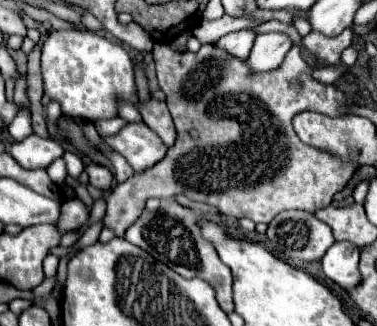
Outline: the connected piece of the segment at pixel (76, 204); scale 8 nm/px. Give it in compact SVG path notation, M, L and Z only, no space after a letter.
M66 200L60 208L60 220L56 222L56 228L64 234L64 232L72 232L78 230L82 224L86 224L88 220L88 210L82 204L82 200Z

